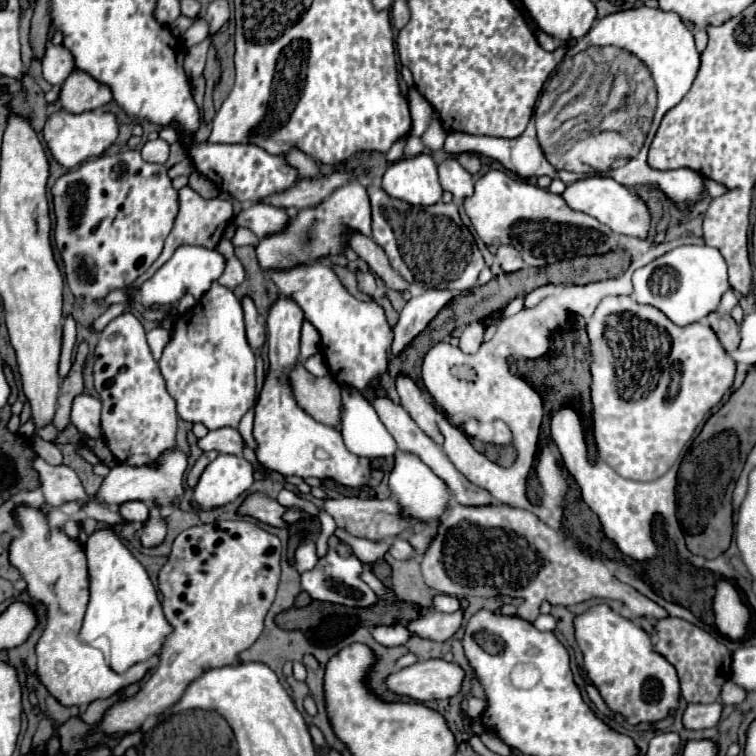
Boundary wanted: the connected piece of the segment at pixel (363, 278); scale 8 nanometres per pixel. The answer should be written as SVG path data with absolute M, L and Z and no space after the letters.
M357 273L357 285L359 285L359 289L365 291L367 295L373 295L375 289L377 289L375 275L373 275L373 273Z

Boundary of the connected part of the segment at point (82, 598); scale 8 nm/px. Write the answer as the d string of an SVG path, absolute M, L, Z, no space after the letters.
M25 503L13 509L13 519L21 531L9 545L9 563L19 569L27 581L33 599L47 605L47 627L37 641L37 675L47 691L61 705L89 705L97 699L107 699L127 685L139 683L149 669L157 667L159 659L151 657L133 665L125 673L115 673L107 667L103 653L79 643L83 613L89 603L89 567L83 545L71 539L61 527L51 527L45 513Z

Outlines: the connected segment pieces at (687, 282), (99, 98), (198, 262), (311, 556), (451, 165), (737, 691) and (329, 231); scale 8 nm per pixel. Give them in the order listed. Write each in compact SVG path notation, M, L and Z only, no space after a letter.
M709 245L677 247L633 273L635 301L657 307L679 327L695 323L715 311L727 289L727 263L723 255Z
M75 69L63 83L59 93L59 103L69 113L85 113L103 107L111 101L111 89L89 73Z
M183 245L173 253L173 257L151 279L147 279L141 285L139 289L141 303L145 307L153 307L153 305L167 307L167 305L177 303L183 297L183 293L191 293L195 299L201 299L201 295L209 289L209 285L223 275L223 269L225 269L225 257L219 251Z
M309 541L305 545L299 545L295 551L295 567L301 569L313 569L317 565L317 555L315 555L315 543Z
M449 157L439 165L439 183L443 191L449 191L455 199L473 195L473 175L455 157Z
M727 681L723 685L723 691L721 691L721 699L725 705L741 705L747 697L747 691L739 685L735 685L733 681Z
M353 179L347 185L335 189L333 195L319 205L301 209L295 217L287 221L285 229L263 237L255 251L263 271L287 271L297 265L313 265L321 257L343 253L353 233L371 237L371 205L365 185L361 185L359 179Z

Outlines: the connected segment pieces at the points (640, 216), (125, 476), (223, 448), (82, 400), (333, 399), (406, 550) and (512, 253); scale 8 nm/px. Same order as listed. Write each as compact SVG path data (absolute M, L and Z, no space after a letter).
M593 175L593 177L587 177L587 179L579 179L579 181L571 183L571 185L567 185L567 189L563 191L561 197L565 199L565 203L571 209L583 211L583 213L599 219L603 225L611 227L615 233L647 237L649 211L647 211L645 203L637 195L633 195L627 187L619 185L609 175Z
M171 451L165 453L159 459L159 467L157 469L149 469L149 467L127 467L127 465L115 465L109 475L103 479L101 489L97 491L97 499L105 501L107 505L121 505L123 501L145 501L149 507L151 505L173 505L173 501L181 495L181 479L183 473L187 469L187 455L181 451Z
M223 427L223 429L215 429L215 431L209 431L205 437L201 437L197 441L199 449L203 451L219 451L219 453L235 453L235 455L241 455L241 449L243 449L243 439L239 435L237 429L231 429L231 427Z
M77 395L71 405L71 423L83 433L93 439L101 437L101 427L99 427L99 409L101 401L91 397L91 395Z
M297 365L289 373L293 395L301 409L305 409L315 421L337 427L341 423L341 389L331 375L315 379L303 365Z
M393 539L393 543L391 543L391 555L395 557L395 559L401 559L401 561L407 561L407 559L411 559L413 555L415 555L415 549L413 549L413 545L407 541L407 539Z
M501 245L499 251L497 251L497 261L501 265L501 269L505 273L513 273L513 271L519 271L525 267L523 263L523 257L519 255L519 251L511 245Z

